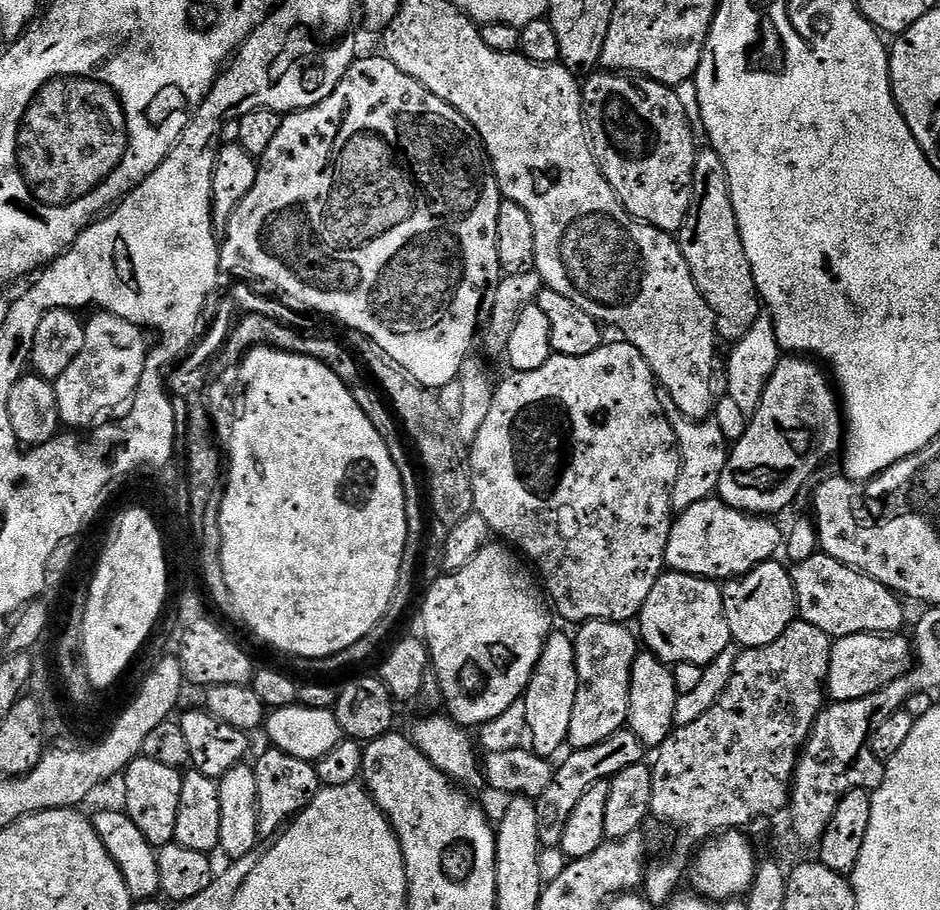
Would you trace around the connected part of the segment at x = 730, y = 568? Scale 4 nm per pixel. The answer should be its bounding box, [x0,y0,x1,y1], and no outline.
[664,498,782,582]

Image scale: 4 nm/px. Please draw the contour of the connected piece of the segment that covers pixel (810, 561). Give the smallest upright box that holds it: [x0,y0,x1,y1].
[790,550,904,638]

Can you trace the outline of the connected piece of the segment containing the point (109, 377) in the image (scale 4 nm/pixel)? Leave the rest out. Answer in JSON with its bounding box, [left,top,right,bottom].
[53,310,150,428]

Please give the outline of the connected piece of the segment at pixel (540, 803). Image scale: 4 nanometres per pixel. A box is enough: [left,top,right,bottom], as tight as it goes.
[535,730,646,849]

